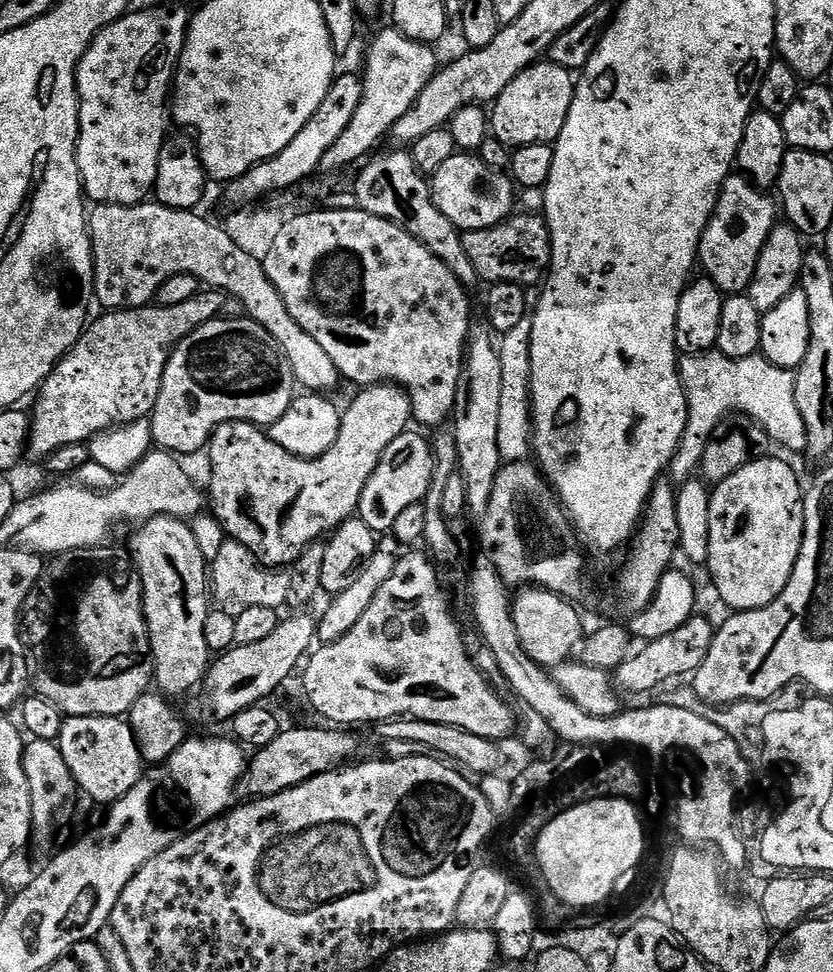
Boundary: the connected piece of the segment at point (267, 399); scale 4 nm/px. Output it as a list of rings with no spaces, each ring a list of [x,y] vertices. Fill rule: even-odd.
[[[217,318],[204,324],[198,330],[191,332],[185,340],[181,340],[175,348],[172,349],[172,357],[168,360],[168,365],[164,371],[162,378],[162,390],[158,394],[158,402],[156,408],[153,410],[150,417],[150,427],[152,429],[152,438],[157,449],[173,454],[181,454],[180,452],[196,452],[207,449],[208,437],[212,435],[212,431],[216,429],[219,424],[226,422],[234,422],[241,420],[247,424],[254,424],[257,426],[271,426],[278,418],[282,418],[282,414],[286,414],[286,410],[290,406],[290,402],[294,398],[294,393],[297,391],[298,385],[292,371],[290,370],[290,362],[286,362],[286,358],[282,354],[282,350],[278,346],[278,342],[274,342],[272,337],[266,329],[258,326],[253,320],[247,318],[242,320],[223,320]]]

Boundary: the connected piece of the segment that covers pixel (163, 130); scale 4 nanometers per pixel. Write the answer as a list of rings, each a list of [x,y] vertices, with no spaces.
[[[144,8],[141,12],[129,11],[110,26],[96,33],[92,44],[86,50],[86,54],[80,59],[76,67],[76,93],[80,95],[80,137],[76,143],[76,161],[80,171],[80,182],[84,185],[84,195],[93,205],[117,204],[118,206],[134,206],[145,203],[153,195],[158,178],[158,158],[170,129],[170,93],[176,79],[176,64],[180,61],[180,55],[186,42],[188,33],[189,9],[184,8]]]

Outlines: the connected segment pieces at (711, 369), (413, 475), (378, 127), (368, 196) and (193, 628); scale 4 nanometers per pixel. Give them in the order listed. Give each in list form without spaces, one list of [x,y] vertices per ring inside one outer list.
[[[713,350],[703,357],[683,357],[678,364],[680,381],[687,398],[687,424],[682,439],[668,467],[669,479],[681,485],[699,469],[706,443],[727,415],[741,414],[763,426],[773,443],[788,450],[806,450],[805,423],[794,397],[795,373],[791,369],[774,366],[759,353],[740,360],[726,359]]]
[[[415,430],[404,432],[382,454],[374,474],[366,482],[366,490],[362,490],[362,498],[358,509],[358,518],[370,526],[377,534],[391,533],[394,521],[408,507],[421,503],[430,490],[430,482],[434,474],[434,458],[429,437],[419,436]]]
[[[388,26],[385,32],[378,33],[368,48],[368,65],[365,66],[364,72],[362,71],[362,102],[358,102],[358,110],[354,110],[350,126],[342,130],[338,142],[334,142],[330,150],[326,150],[326,158],[322,158],[320,163],[320,172],[338,172],[350,164],[359,165],[365,158],[371,157],[377,151],[376,143],[391,133],[398,118],[416,107],[416,100],[422,90],[426,90],[428,83],[436,77],[437,71],[433,45],[412,40],[392,26]]]
[[[377,151],[359,169],[361,172],[356,180],[354,195],[360,211],[369,212],[378,218],[386,218],[414,238],[418,238],[422,246],[426,246],[434,255],[442,258],[446,266],[450,266],[450,270],[462,281],[465,288],[475,289],[478,277],[474,270],[474,262],[466,258],[464,238],[460,229],[442,214],[442,210],[438,210],[438,206],[434,206],[429,181],[414,166],[411,151],[396,151],[400,152]]]
[[[156,516],[153,520],[143,521],[133,532],[136,533],[132,536],[130,559],[136,566],[144,591],[144,617],[152,639],[150,660],[154,665],[154,684],[165,697],[184,696],[203,685],[210,667],[210,653],[204,637],[206,618],[210,611],[209,565],[202,558],[202,550],[198,550],[198,541],[191,527],[183,519]]]

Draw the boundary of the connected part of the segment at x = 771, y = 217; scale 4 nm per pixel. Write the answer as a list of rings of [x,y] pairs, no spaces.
[[[733,174],[728,177],[727,180],[724,181],[724,185],[722,186],[722,190],[720,191],[720,197],[718,198],[718,202],[716,203],[716,209],[714,210],[714,214],[710,218],[710,222],[706,226],[706,230],[702,234],[702,238],[700,239],[700,250],[698,253],[698,264],[702,269],[704,267],[703,275],[707,277],[709,280],[713,280],[720,287],[721,292],[725,294],[744,294],[747,293],[748,284],[754,278],[754,266],[758,266],[758,254],[762,254],[762,246],[766,246],[766,238],[770,238],[770,234],[772,233],[773,228],[776,227],[778,223],[778,217],[776,217],[776,212],[778,216],[778,208],[774,203],[772,205],[772,200],[767,191],[761,190],[756,187],[755,184],[752,183],[751,180],[748,179],[747,176],[743,174]]]

